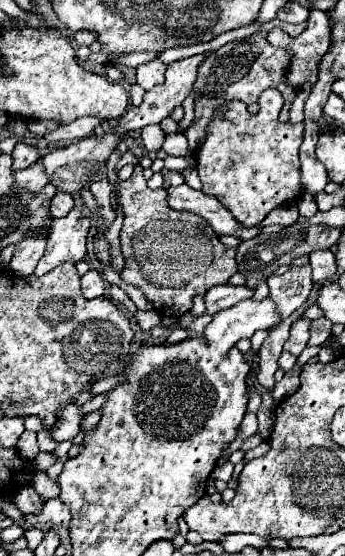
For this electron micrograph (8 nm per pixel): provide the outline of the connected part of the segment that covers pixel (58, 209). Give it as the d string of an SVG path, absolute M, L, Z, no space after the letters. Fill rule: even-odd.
M57 191L55 197L51 199L51 215L53 215L53 217L65 217L73 207L75 207L75 201L73 201L73 197L67 195L67 193Z

